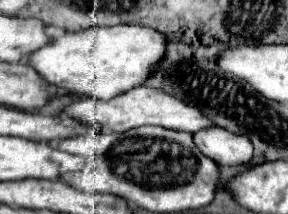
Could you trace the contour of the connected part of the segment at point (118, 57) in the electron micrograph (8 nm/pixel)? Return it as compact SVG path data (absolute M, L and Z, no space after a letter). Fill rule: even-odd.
M94 26L82 32L66 32L64 36L58 38L50 38L50 42L42 48L38 48L36 52L30 52L24 56L22 64L32 66L46 84L62 88L70 94L78 94L78 96L92 96L92 98L100 98L100 100L108 100L120 92L126 92L130 88L140 86L150 70L154 68L154 64L164 56L166 52L166 42L164 36L152 28L144 28L144 26Z

